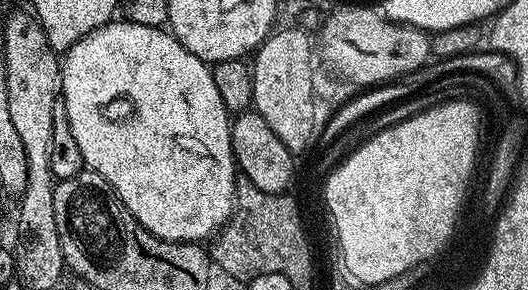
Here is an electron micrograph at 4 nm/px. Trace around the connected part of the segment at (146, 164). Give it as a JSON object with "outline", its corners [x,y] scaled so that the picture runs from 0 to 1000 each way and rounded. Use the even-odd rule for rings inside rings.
{"outline":[[[206,76],[163,131],[155,131],[129,166],[119,197],[114,310],[125,366],[133,448],[140,462],[140,490],[148,490],[148,517],[155,517],[161,569],[172,590],[184,593],[212,645],[212,659],[235,700],[239,724],[246,724],[250,748],[277,797],[303,828],[386,834],[392,814],[407,817],[430,776],[447,700],[451,583],[439,528],[439,414],[432,372],[420,352],[420,324],[413,324],[413,297],[405,297],[400,231],[388,221],[383,200],[360,186],[360,172],[352,172],[352,159],[345,159],[324,107],[248,76],[220,79]]]}

